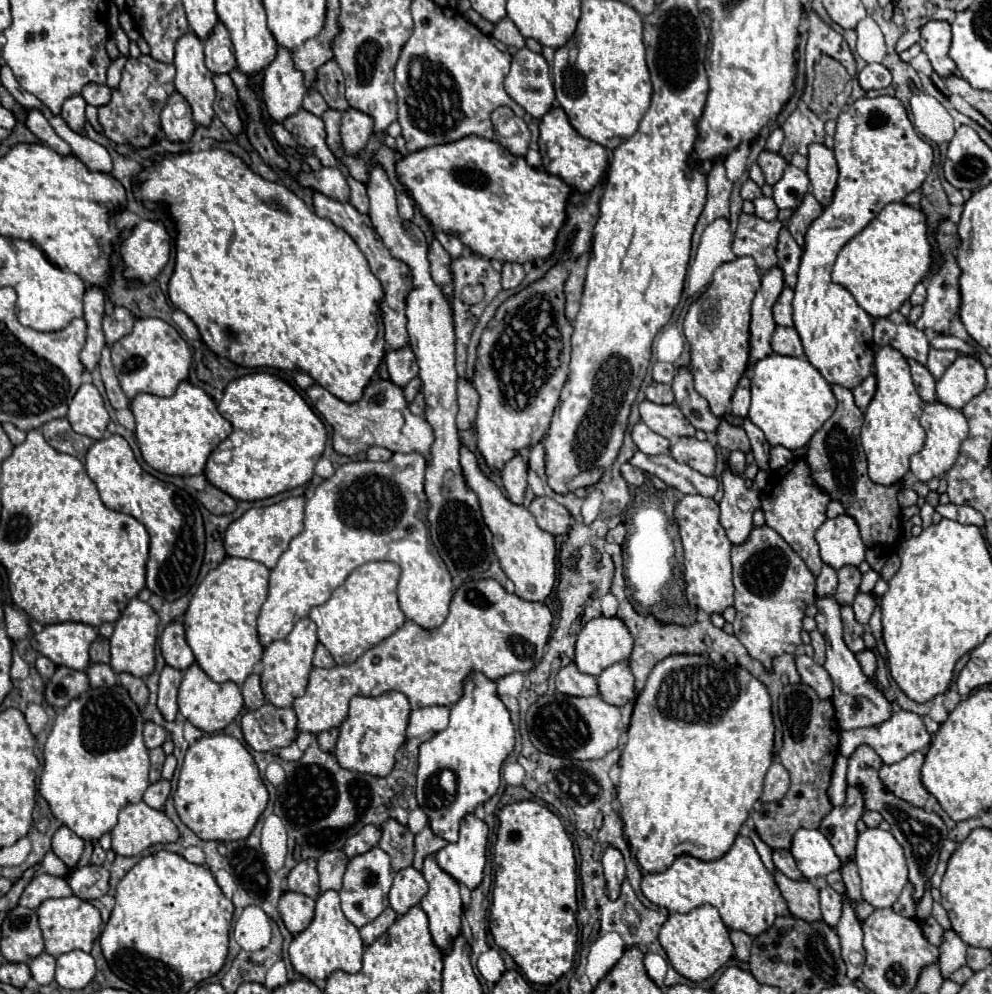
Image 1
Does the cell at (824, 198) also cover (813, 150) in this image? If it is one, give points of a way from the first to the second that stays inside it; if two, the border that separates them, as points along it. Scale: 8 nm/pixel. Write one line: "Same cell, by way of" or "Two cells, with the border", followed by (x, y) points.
Same cell, by way of (819, 192)

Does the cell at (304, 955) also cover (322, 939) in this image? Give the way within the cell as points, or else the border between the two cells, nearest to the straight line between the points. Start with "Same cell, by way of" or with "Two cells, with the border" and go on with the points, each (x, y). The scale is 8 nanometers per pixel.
Same cell, by way of (313, 949)

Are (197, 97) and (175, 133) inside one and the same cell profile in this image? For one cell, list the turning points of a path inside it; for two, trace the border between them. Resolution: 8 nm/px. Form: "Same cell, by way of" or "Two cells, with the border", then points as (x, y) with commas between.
Two cells, with the border (192, 113), (192, 121), (197, 126)

